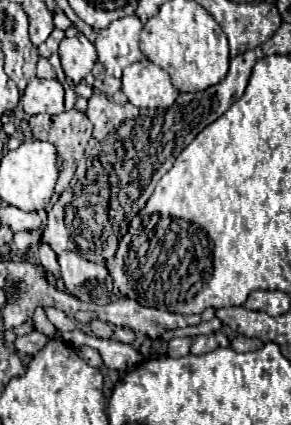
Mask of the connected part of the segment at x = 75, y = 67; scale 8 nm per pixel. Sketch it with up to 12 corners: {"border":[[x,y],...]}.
{"border":[[84,34],[64,38],[58,54],[66,76],[78,84],[96,64]]}

